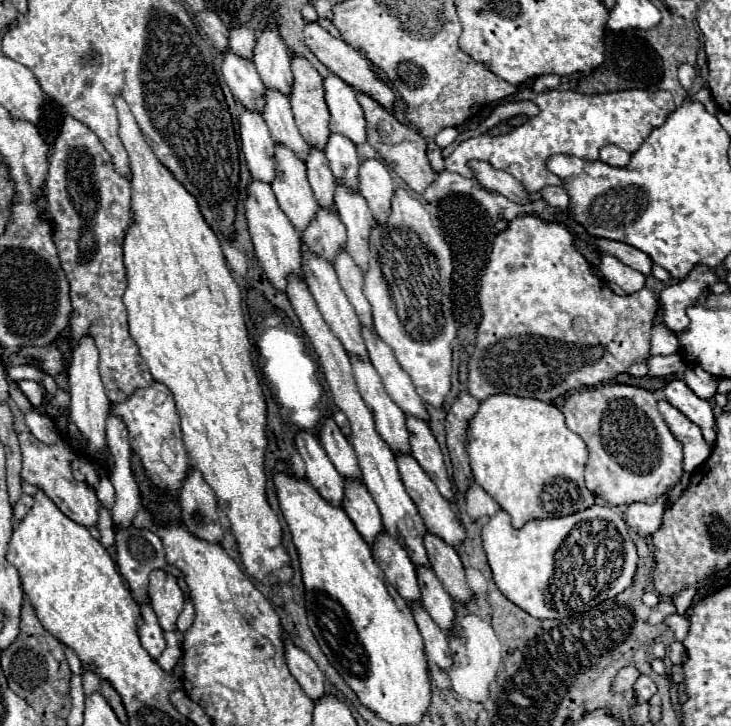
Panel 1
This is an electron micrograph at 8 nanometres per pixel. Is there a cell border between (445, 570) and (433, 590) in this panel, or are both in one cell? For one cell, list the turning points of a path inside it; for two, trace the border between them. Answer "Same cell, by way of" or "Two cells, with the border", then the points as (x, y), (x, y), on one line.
Two cells, with the border (430, 566), (456, 604)

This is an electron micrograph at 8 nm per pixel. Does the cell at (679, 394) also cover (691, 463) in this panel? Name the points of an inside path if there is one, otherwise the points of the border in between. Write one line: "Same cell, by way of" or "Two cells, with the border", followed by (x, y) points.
Two cells, with the border (665, 399), (673, 407), (679, 409), (687, 419), (690, 419), (697, 427), (701, 428), (703, 439), (711, 450)

